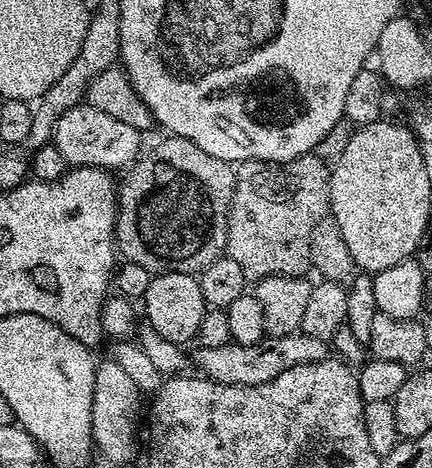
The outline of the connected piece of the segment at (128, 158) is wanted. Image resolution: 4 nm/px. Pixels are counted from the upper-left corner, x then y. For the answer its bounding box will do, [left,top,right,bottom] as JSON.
[52,103,142,170]

